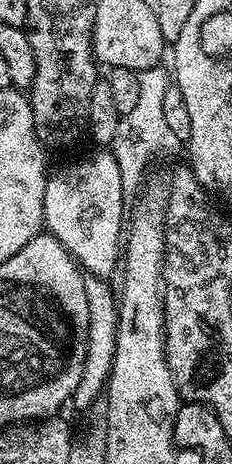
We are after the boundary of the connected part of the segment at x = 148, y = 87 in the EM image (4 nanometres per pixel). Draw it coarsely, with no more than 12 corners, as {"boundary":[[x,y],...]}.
{"boundary":[[164,65],[139,73],[135,109],[121,115],[111,151],[131,200],[149,160],[178,149],[165,123]]}

